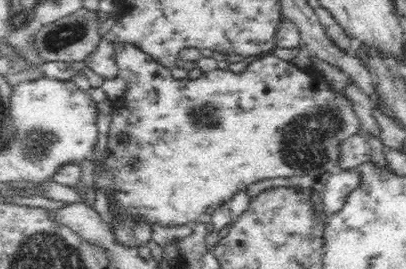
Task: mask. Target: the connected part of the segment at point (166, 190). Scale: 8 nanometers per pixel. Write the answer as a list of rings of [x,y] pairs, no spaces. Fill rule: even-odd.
[[[117,43],[114,49],[118,76],[125,81],[127,86],[127,92],[125,92],[123,100],[114,105],[123,104],[119,110],[127,110],[129,114],[127,116],[113,115],[106,139],[107,152],[101,160],[93,164],[93,187],[99,194],[103,194],[107,198],[107,208],[109,208],[109,214],[113,216],[114,221],[128,224],[131,230],[134,230],[134,227],[139,226],[139,224],[147,224],[147,226],[151,227],[161,226],[161,228],[180,228],[188,226],[188,224],[195,224],[209,208],[213,208],[213,206],[222,207],[224,203],[229,204],[233,196],[237,196],[239,192],[247,192],[255,184],[265,182],[265,180],[289,177],[304,177],[312,180],[327,171],[335,171],[339,158],[336,146],[341,140],[349,138],[350,134],[359,132],[360,120],[357,119],[357,116],[355,116],[349,103],[345,101],[341,93],[336,94],[324,84],[316,85],[309,74],[301,72],[291,62],[273,55],[273,52],[249,59],[247,70],[241,73],[215,69],[193,80],[177,80],[173,78],[171,67],[162,65],[153,56],[149,55],[147,51],[134,44]],[[121,132],[129,132],[133,136],[133,144],[131,146],[122,146],[122,144],[117,142],[117,136]]]

